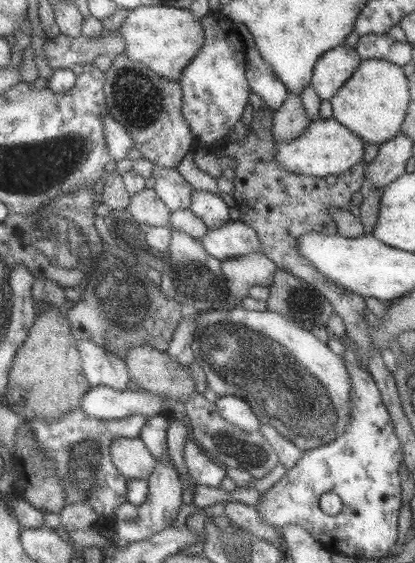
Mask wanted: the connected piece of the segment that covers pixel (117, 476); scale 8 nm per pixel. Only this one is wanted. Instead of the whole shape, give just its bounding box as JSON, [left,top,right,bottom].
[30,408,150,529]

